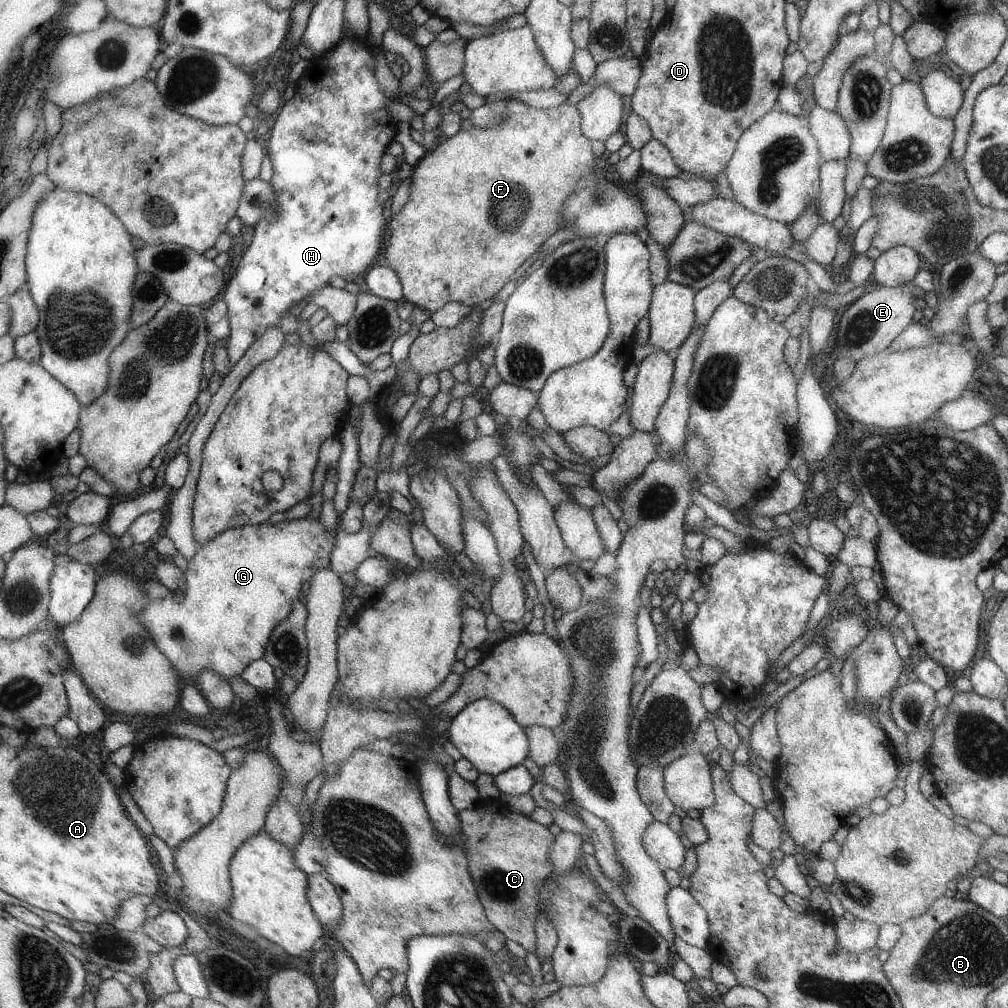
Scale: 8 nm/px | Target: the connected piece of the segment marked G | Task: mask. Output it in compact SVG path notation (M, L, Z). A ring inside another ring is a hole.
M307 516L302 519L283 520L276 524L269 524L267 521L260 525L245 525L244 527L235 527L226 530L218 537L215 537L211 542L206 543L198 549L198 553L190 562L188 569L185 572L187 586L185 591L177 594L159 580L154 582L153 580L138 578L140 580L140 585L144 588L144 593L147 593L150 596L150 603L148 605L143 604L142 606L136 606L135 608L138 612L139 622L142 622L143 626L148 628L148 631L153 635L157 646L167 655L167 658L171 659L175 670L179 672L183 682L188 682L192 677L196 682L198 676L205 669L215 671L217 674L224 676L227 680L231 677L239 676L240 674L243 674L243 670L245 670L253 660L264 658L268 642L270 641L275 628L293 612L294 602L298 601L299 596L301 596L301 586L303 586L303 582L309 582L311 576L318 570L332 568L331 557L336 549L336 540L337 536L335 535L335 531L329 532L329 530L319 522L319 519L313 519Z

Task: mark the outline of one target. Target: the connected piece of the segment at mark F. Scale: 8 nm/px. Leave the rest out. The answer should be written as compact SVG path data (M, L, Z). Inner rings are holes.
M509 99L510 114L501 126L493 128L473 127L468 131L461 130L456 135L442 142L435 150L425 153L422 160L413 167L411 175L411 194L407 204L390 221L387 226L390 230L389 245L384 252L387 266L393 268L402 280L406 306L420 306L425 310L436 313L453 301L460 302L468 307L479 306L481 302L493 298L505 284L511 280L515 270L523 266L539 249L549 236L563 226L562 209L566 198L578 188L578 182L586 175L590 175L595 166L595 156L591 152L591 144L581 131L581 114L576 105L561 103L553 108L535 108L517 99Z

